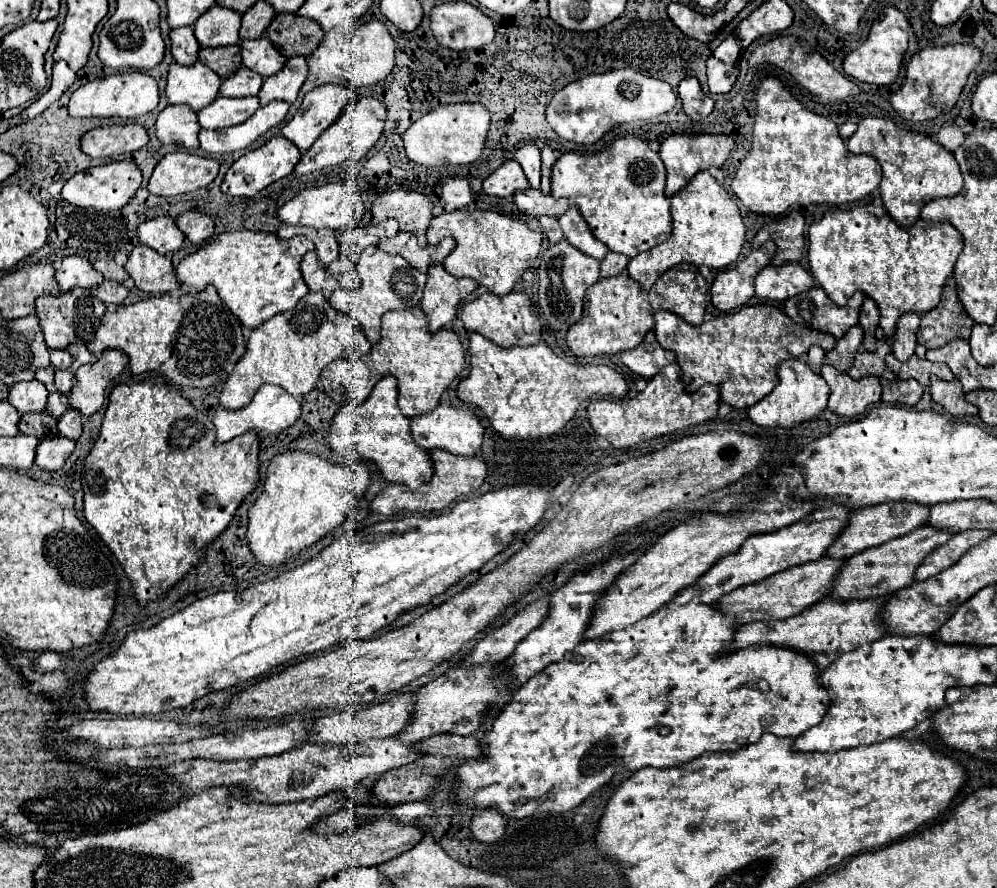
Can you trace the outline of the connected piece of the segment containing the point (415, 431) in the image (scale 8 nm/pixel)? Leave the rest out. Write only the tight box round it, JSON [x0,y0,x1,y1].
[411,404,483,456]

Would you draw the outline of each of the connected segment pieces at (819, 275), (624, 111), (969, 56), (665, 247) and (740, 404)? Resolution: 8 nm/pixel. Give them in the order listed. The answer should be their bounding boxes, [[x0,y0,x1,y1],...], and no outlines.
[[807,204,963,334],[547,68,677,144],[891,44,981,122],[627,170,745,288],[653,304,835,408]]

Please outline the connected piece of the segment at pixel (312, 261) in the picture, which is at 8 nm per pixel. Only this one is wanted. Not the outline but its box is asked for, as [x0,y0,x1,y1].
[301,250,331,290]

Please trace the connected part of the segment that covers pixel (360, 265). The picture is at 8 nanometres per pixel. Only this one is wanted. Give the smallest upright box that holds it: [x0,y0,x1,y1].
[329,246,425,344]

